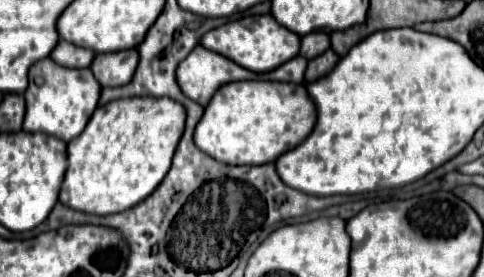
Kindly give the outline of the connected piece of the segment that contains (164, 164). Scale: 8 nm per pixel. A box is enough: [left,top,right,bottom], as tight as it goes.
[60,98,186,216]

